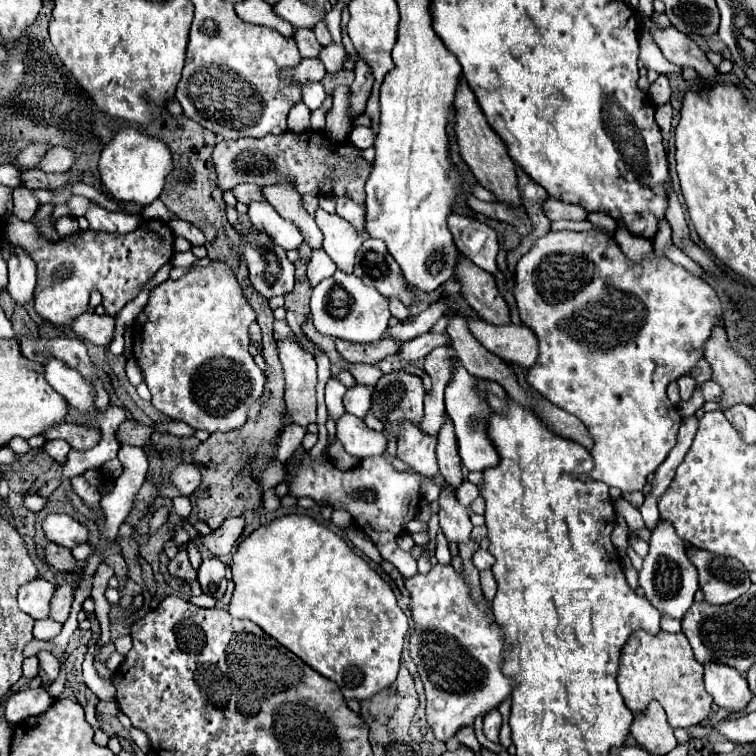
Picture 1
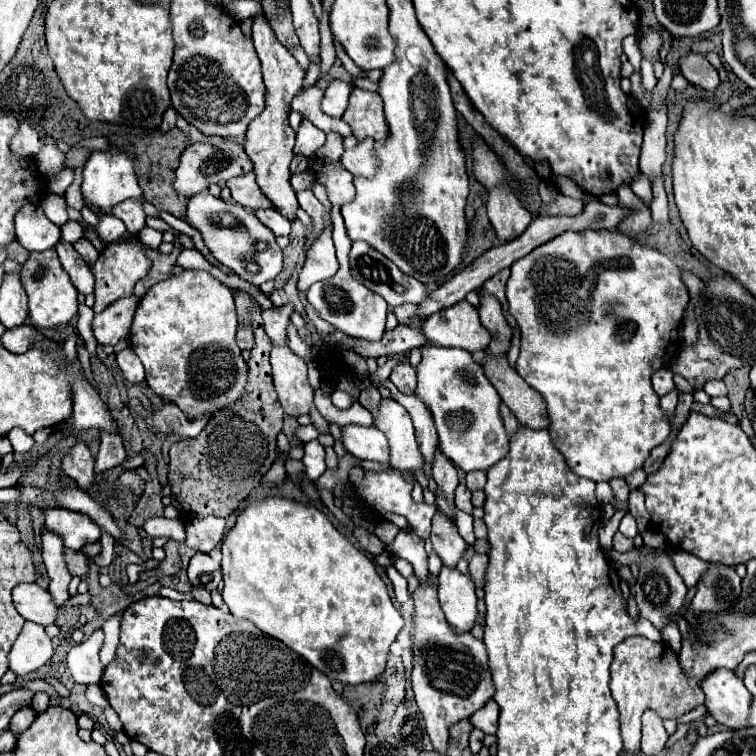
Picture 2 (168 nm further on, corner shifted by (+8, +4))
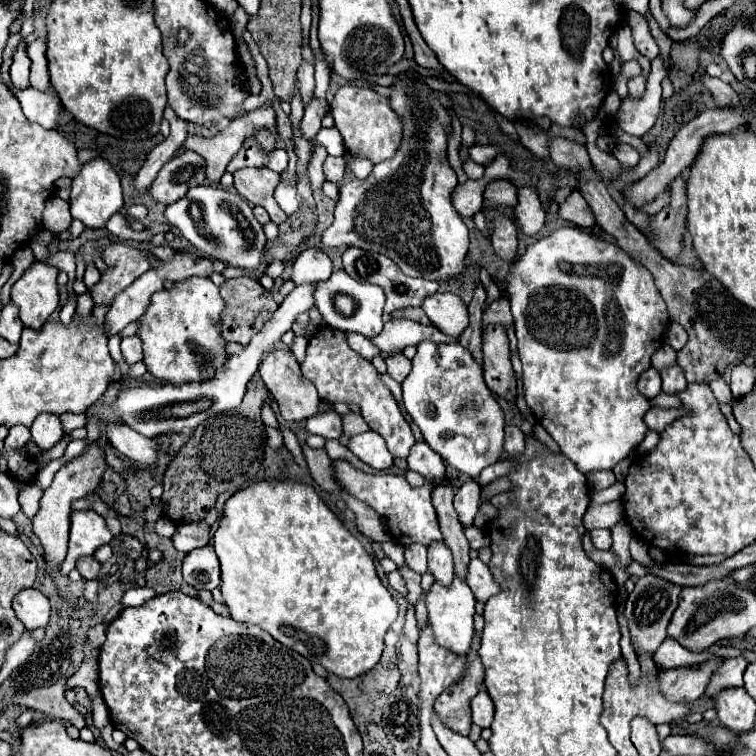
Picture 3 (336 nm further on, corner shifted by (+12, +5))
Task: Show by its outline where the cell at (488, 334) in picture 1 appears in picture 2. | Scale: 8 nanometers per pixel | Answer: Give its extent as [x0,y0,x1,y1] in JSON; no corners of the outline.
[422,300,492,352]

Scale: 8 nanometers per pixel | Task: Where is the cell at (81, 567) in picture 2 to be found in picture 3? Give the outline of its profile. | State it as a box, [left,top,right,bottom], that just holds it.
[76,557,100,579]

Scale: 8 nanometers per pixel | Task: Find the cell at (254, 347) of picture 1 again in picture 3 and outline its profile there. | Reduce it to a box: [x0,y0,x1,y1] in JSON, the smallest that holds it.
[220,277,278,345]

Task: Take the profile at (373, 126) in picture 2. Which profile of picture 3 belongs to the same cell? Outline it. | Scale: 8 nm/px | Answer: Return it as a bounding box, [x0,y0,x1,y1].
[330,85,400,163]

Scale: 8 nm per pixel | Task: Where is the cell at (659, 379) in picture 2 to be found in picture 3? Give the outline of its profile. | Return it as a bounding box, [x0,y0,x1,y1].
[638,367,662,399]

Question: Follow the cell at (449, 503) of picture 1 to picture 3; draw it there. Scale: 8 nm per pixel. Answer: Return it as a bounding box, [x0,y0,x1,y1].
[428,541,454,585]

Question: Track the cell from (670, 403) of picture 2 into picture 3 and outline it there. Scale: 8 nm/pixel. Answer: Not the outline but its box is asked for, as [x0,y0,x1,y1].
[644,407,682,433]

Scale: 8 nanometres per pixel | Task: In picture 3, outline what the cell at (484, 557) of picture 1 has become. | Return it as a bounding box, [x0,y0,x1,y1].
[466,559,500,601]

